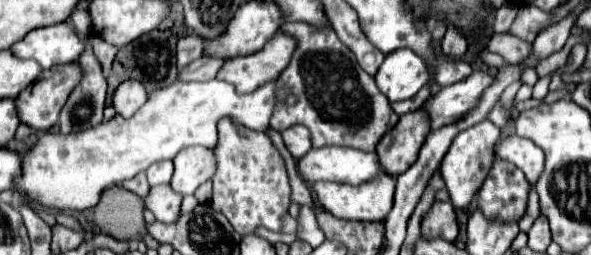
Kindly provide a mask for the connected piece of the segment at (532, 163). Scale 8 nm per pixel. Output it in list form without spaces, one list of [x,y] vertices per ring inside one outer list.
[[[507,136],[503,138],[497,148],[495,148],[497,156],[503,158],[503,160],[509,160],[513,162],[519,170],[523,170],[527,182],[533,186],[541,172],[543,172],[543,164],[545,164],[545,156],[543,156],[543,150],[533,144],[531,140],[527,138],[519,138],[519,136]]]

